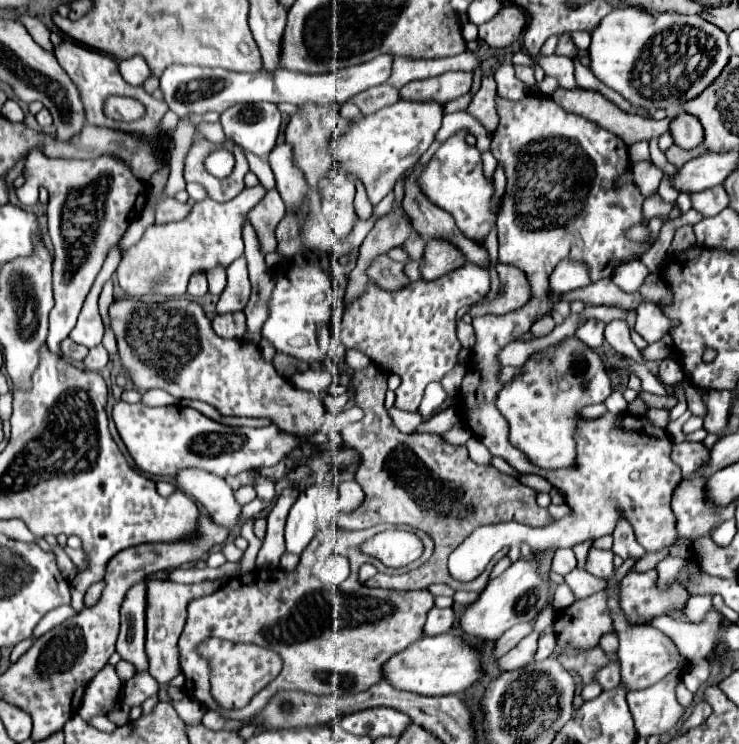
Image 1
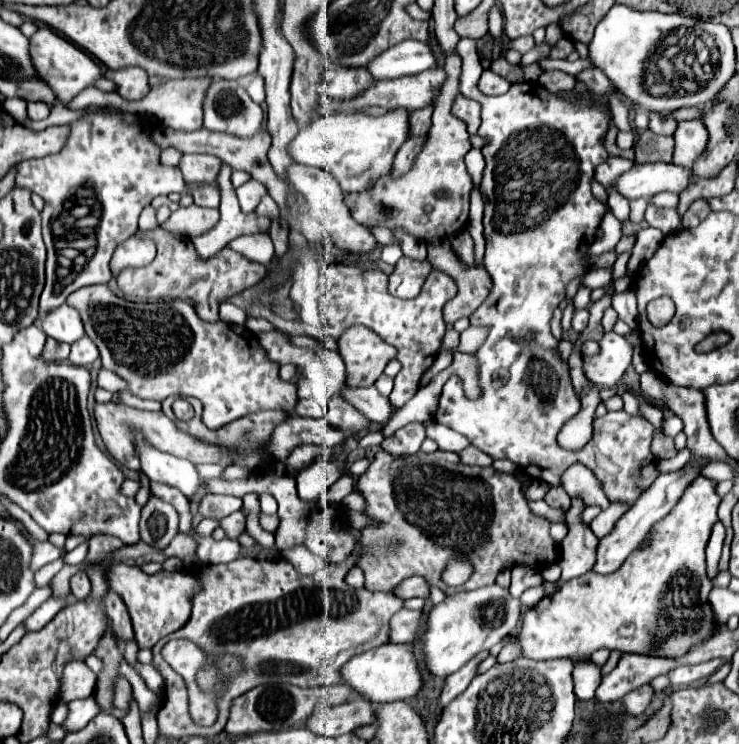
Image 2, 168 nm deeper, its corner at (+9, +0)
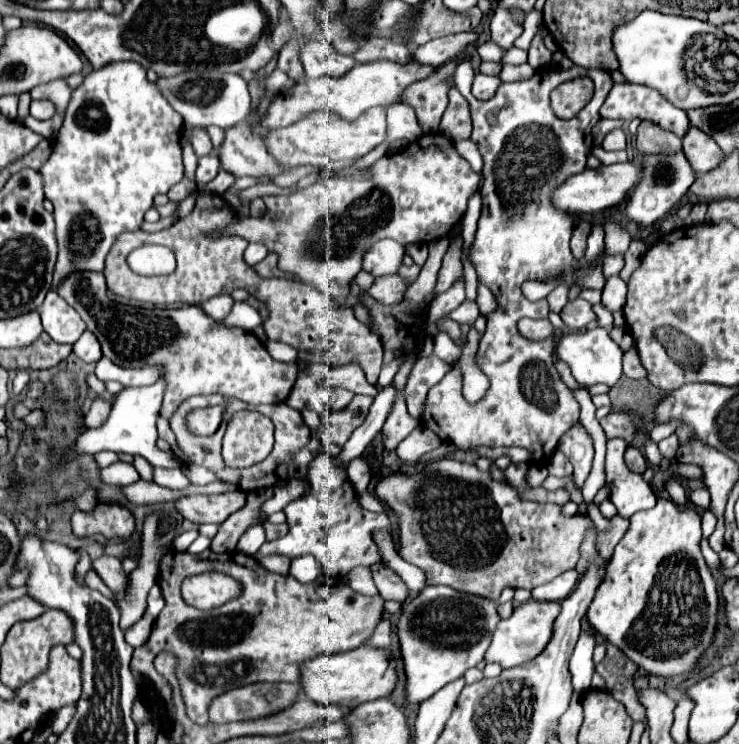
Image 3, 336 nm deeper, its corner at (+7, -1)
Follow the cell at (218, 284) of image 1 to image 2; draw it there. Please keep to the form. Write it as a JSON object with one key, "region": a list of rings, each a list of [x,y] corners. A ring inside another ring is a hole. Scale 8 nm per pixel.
{"region":[[[224,163],[218,174],[217,181],[220,184],[220,194],[222,194],[222,202],[220,202],[220,222],[204,236],[192,238],[196,250],[200,252],[202,258],[208,258],[210,254],[216,254],[220,248],[224,248],[230,240],[242,236],[242,234],[252,234],[252,232],[262,232],[270,228],[270,220],[258,216],[256,212],[242,212],[238,206],[238,198],[236,198],[236,190],[230,182],[231,167]]]}

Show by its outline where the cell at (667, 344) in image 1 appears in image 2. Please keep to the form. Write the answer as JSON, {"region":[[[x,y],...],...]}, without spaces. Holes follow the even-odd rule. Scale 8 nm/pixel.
{"region":[[[606,332],[598,342],[600,350],[592,356],[582,356],[584,376],[600,388],[612,388],[632,360],[632,346],[616,332]]]}

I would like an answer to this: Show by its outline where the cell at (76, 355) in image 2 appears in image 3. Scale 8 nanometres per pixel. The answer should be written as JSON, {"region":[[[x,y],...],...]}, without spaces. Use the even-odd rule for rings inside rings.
{"region":[[[84,331],[84,335],[74,345],[74,355],[84,363],[96,363],[102,357],[98,339],[90,331]]]}

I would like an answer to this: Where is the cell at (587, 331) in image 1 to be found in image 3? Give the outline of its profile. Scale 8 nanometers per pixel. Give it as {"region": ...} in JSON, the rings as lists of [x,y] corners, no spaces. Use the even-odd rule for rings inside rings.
{"region":[[[580,297],[574,299],[574,301],[570,301],[570,303],[562,309],[560,317],[562,317],[562,321],[564,321],[572,331],[580,331],[580,329],[584,329],[592,319],[596,319],[596,315],[594,315],[594,311],[592,311],[592,305],[590,305],[588,301],[580,299]]]}

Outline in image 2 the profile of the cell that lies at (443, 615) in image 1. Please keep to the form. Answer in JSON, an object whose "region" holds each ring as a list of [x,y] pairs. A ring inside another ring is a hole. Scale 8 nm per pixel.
{"region":[[[398,610],[390,618],[390,642],[404,644],[412,642],[422,624],[422,610]]]}

